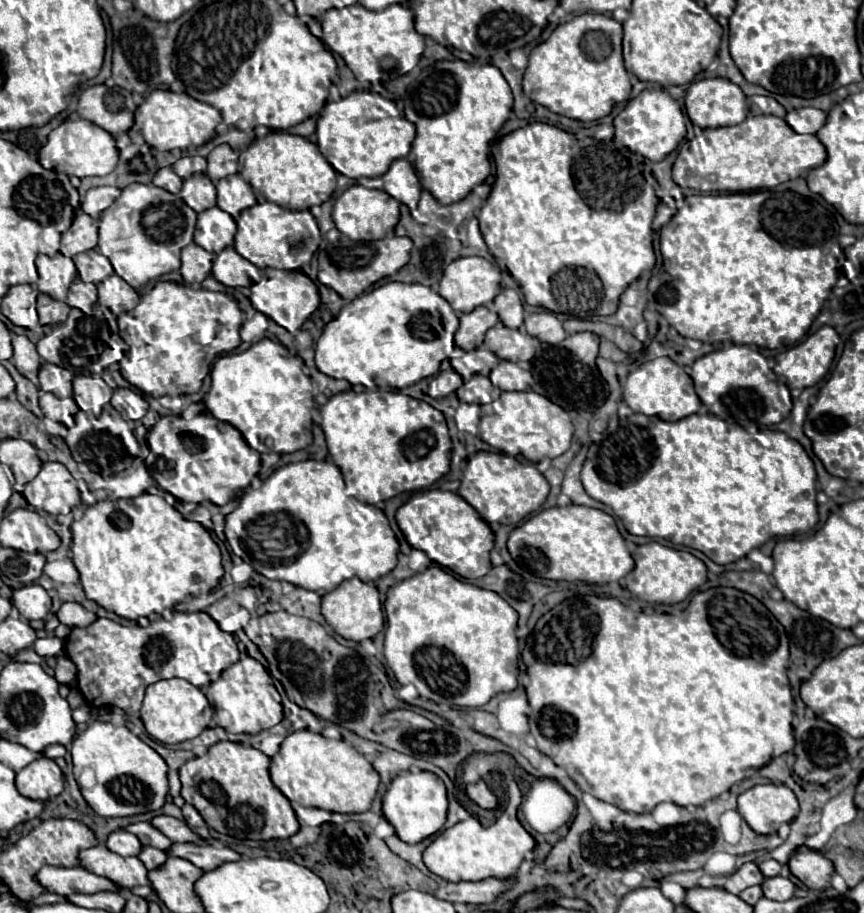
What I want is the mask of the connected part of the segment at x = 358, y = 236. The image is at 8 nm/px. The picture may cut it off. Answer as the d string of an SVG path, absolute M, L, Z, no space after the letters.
M354 184L348 190L344 190L336 200L332 218L336 228L352 240L378 240L378 238L386 238L388 232L398 224L400 202L390 198L390 194L386 194L384 190L370 190L360 184Z

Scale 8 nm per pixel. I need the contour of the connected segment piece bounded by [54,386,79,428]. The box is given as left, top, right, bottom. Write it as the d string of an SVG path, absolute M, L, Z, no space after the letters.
M72 386L72 396L66 396L66 398L58 398L60 400L60 420L54 420L56 422L62 423L66 427L72 427L75 424L74 416L79 411L79 407L73 398L73 386Z

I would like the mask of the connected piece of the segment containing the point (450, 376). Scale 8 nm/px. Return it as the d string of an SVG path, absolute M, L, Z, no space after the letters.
M438 372L430 386L428 386L428 396L430 398L442 398L442 396L448 396L450 392L456 392L458 388L462 386L462 378L458 372Z

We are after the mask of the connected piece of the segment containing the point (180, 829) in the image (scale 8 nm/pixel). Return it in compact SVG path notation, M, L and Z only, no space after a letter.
M160 814L160 816L156 816L156 818L152 820L152 824L154 824L162 834L166 834L172 842L194 842L194 844L198 844L198 846L204 846L204 844L206 844L198 834L194 834L194 832L186 826L186 822L176 820L176 818L172 818L172 816Z

